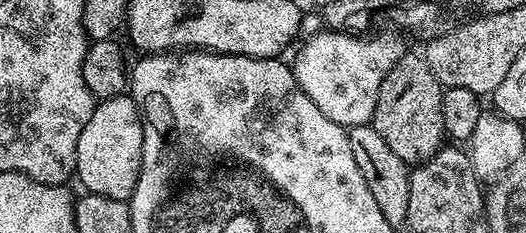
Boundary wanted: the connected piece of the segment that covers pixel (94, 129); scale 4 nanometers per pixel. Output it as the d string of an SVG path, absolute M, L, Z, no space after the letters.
M129 94L103 99L94 108L76 147L76 179L92 195L129 200L140 177L144 129L138 106Z

